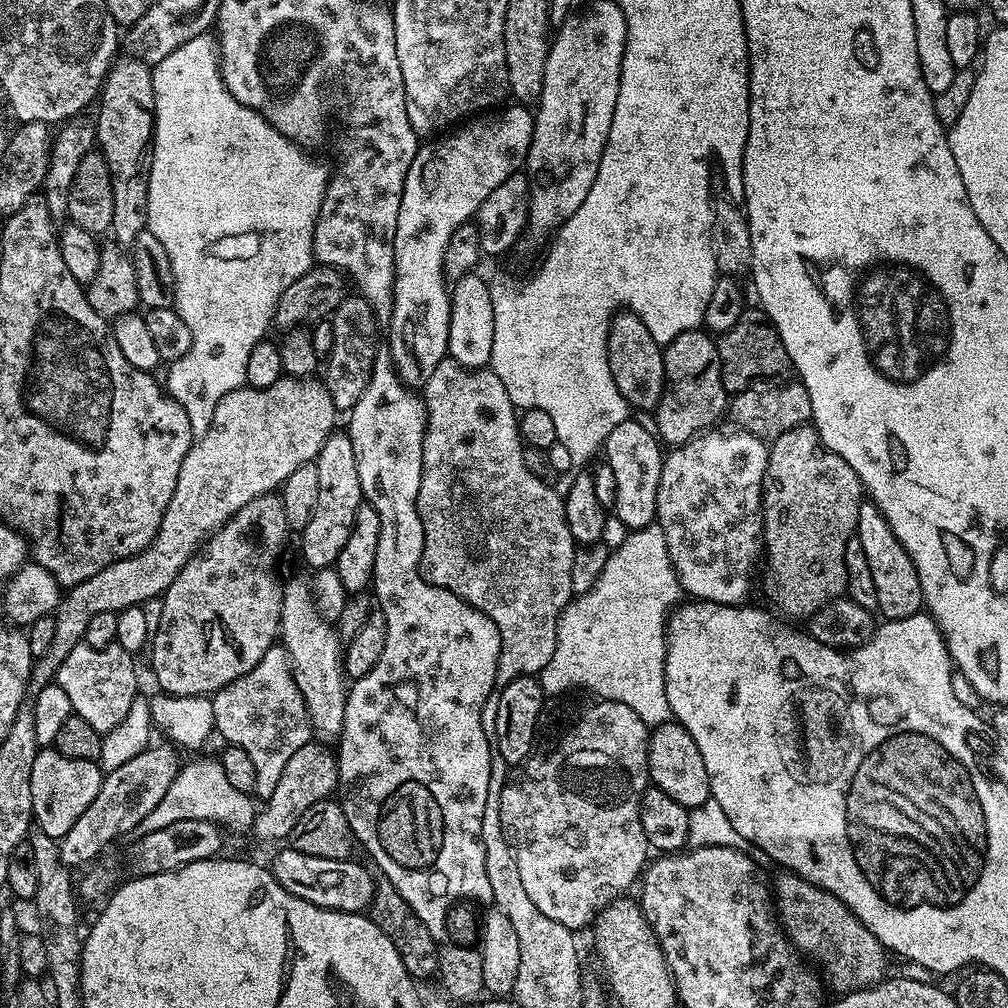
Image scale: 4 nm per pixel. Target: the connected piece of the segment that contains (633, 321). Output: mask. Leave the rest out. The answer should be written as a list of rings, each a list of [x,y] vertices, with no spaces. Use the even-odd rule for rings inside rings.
[[[624,310],[613,316],[608,326],[608,365],[618,386],[618,394],[626,398],[629,409],[655,413],[664,393],[664,348],[646,330],[646,322],[633,312]]]

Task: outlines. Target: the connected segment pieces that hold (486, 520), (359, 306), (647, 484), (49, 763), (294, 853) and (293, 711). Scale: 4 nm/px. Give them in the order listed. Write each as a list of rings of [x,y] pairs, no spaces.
[[[445,358],[438,366],[434,366],[434,374],[422,385],[424,404],[428,408],[428,429],[424,435],[422,446],[422,482],[418,490],[416,505],[418,514],[422,518],[424,531],[424,558],[422,571],[424,579],[429,580],[434,586],[445,588],[448,592],[458,594],[463,600],[468,601],[472,607],[480,612],[485,612],[492,619],[494,626],[498,626],[500,635],[500,661],[498,662],[498,677],[511,678],[514,676],[536,676],[550,662],[556,645],[556,627],[560,615],[568,601],[573,599],[572,571],[576,568],[576,551],[578,545],[572,539],[570,526],[566,526],[564,513],[564,497],[555,492],[540,476],[535,476],[528,469],[524,461],[526,445],[520,439],[520,426],[518,423],[518,409],[510,402],[510,394],[506,394],[506,386],[491,370],[469,371],[456,364],[455,361]]]
[[[358,294],[345,295],[344,301],[332,311],[330,321],[333,328],[333,345],[330,346],[327,359],[322,364],[322,382],[337,410],[351,410],[358,398],[362,398],[362,390],[366,390],[370,382],[378,347],[378,321],[372,307]]]
[[[635,418],[623,420],[621,424],[614,426],[614,430],[610,430],[610,438],[606,438],[602,449],[603,459],[610,466],[610,470],[614,470],[614,514],[629,530],[647,528],[656,518],[658,482],[664,465],[664,456],[662,451],[660,452],[661,441],[649,425],[648,428],[644,424],[639,424]]]
[[[44,746],[34,758],[34,770],[30,770],[30,798],[32,799],[32,818],[35,827],[50,839],[59,842],[86,814],[86,806],[98,798],[105,773],[100,772],[101,765],[94,760],[66,758],[55,747]]]
[[[284,846],[270,863],[274,878],[290,894],[302,898],[319,908],[329,908],[339,912],[363,913],[372,901],[374,880],[366,869],[355,864],[355,859],[335,860],[318,858],[314,854],[302,854],[291,846]]]
[[[273,646],[270,650],[266,650],[266,654],[262,654],[262,662],[258,662],[258,666],[254,666],[254,670],[250,670],[250,674],[230,682],[222,690],[215,692],[210,701],[216,715],[215,731],[219,735],[221,732],[228,739],[227,743],[231,747],[241,748],[246,750],[246,754],[250,754],[250,758],[254,761],[257,789],[263,790],[265,793],[272,792],[278,778],[282,778],[282,770],[286,766],[290,754],[294,754],[294,750],[309,743],[314,736],[312,724],[308,720],[306,702],[298,690],[292,673],[292,662],[288,659],[288,651],[283,646]]]

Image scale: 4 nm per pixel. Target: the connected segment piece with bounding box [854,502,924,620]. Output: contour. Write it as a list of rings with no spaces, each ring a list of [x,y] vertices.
[[[861,503],[854,535],[862,542],[871,577],[874,578],[879,615],[884,620],[897,620],[898,618],[910,618],[914,613],[921,611],[924,608],[924,595],[922,586],[918,582],[918,570],[910,554],[906,554],[902,542],[898,542],[894,530],[886,522],[886,518],[878,510],[876,503]]]

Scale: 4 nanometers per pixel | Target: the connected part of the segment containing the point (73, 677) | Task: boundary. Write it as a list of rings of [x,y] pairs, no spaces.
[[[85,642],[77,644],[70,654],[62,662],[57,670],[54,680],[62,690],[66,690],[66,698],[70,698],[70,706],[73,713],[82,717],[94,730],[101,734],[116,732],[123,720],[133,715],[132,703],[136,700],[136,664],[133,653],[122,650],[119,646],[111,646],[106,649],[92,649]]]

